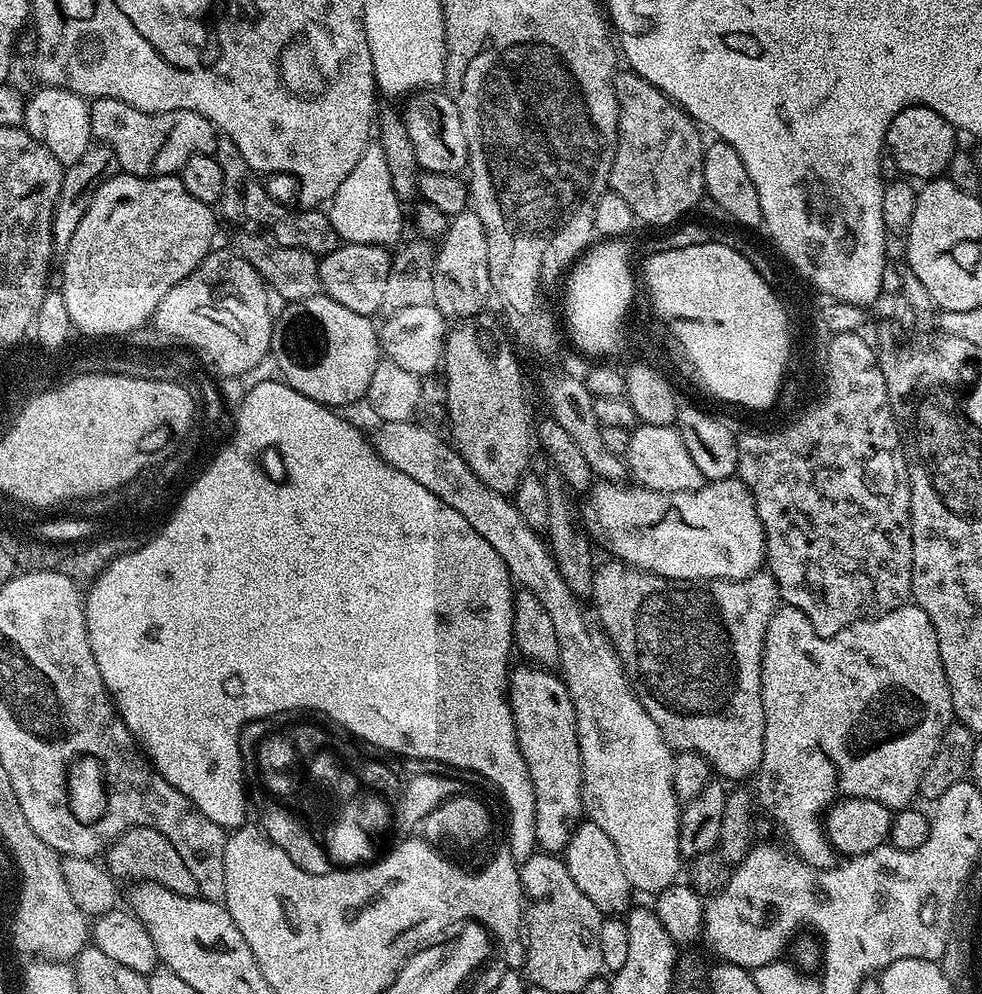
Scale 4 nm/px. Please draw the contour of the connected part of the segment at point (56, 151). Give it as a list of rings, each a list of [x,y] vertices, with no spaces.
[[[43,85],[27,97],[24,127],[40,144],[45,145],[61,165],[68,167],[78,162],[92,146],[94,137],[90,126],[89,101],[68,88]]]

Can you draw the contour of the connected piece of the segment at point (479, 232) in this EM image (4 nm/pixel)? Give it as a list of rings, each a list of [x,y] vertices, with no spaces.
[[[471,208],[461,211],[449,221],[448,229],[440,243],[442,243],[442,246],[437,249],[433,259],[432,304],[443,314],[446,320],[452,322],[479,315],[485,309],[483,306],[486,298],[488,296],[490,298],[492,294],[489,282],[489,247],[486,244],[486,234],[481,219]]]

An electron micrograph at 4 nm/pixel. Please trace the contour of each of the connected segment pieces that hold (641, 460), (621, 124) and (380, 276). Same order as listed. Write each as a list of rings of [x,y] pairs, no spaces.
[[[640,424],[631,429],[631,433],[626,463],[631,479],[636,479],[633,481],[639,487],[649,488],[655,492],[689,492],[704,487],[706,481],[702,470],[694,466],[686,450],[686,442],[682,442],[682,434],[675,426]]]
[[[617,71],[614,78],[614,94],[618,98],[618,142],[608,179],[609,189],[617,192],[630,205],[630,210],[641,225],[643,223],[675,225],[681,218],[687,217],[687,212],[706,196],[704,190],[706,144],[705,141],[700,141],[701,129],[680,105],[634,71]]]
[[[341,243],[330,254],[319,257],[320,287],[323,295],[334,298],[334,302],[342,302],[346,310],[354,310],[354,314],[375,317],[379,308],[385,307],[386,278],[390,278],[392,256],[387,247],[379,244]]]

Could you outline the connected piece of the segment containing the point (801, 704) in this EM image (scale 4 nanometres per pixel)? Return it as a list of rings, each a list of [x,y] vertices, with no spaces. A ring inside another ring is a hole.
[[[915,602],[903,604],[901,608],[890,610],[886,614],[882,614],[873,620],[859,620],[850,626],[846,626],[842,630],[838,630],[838,634],[833,636],[820,636],[814,630],[814,626],[810,626],[810,622],[806,618],[806,614],[802,614],[802,610],[797,608],[789,608],[781,606],[776,609],[775,614],[770,618],[770,622],[766,626],[766,638],[764,639],[764,653],[762,654],[762,706],[764,707],[764,762],[758,773],[758,781],[760,780],[760,796],[758,792],[758,804],[765,808],[774,819],[780,823],[782,831],[788,835],[787,843],[790,845],[791,851],[795,852],[800,859],[807,862],[812,868],[831,868],[837,863],[838,853],[833,848],[832,843],[828,841],[828,835],[824,832],[824,822],[822,817],[827,813],[828,809],[841,798],[850,796],[861,796],[862,798],[870,798],[874,802],[882,802],[882,806],[893,810],[909,807],[913,803],[912,799],[917,799],[920,790],[920,779],[922,774],[926,774],[926,766],[930,766],[930,762],[934,758],[934,754],[940,745],[942,734],[946,730],[946,726],[953,723],[952,699],[950,698],[950,686],[946,682],[946,670],[942,670],[942,654],[938,654],[938,634],[934,634],[934,626],[930,622],[930,618],[926,618],[926,610],[922,610]]]

